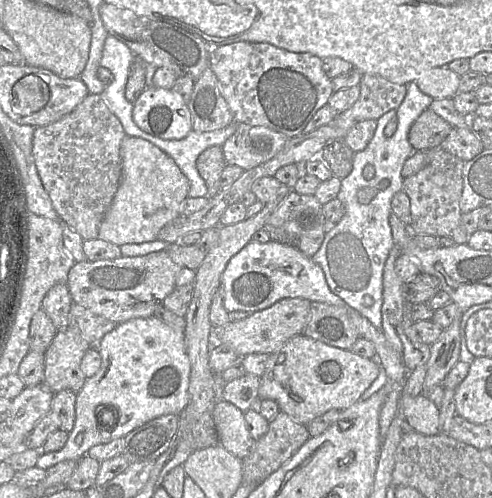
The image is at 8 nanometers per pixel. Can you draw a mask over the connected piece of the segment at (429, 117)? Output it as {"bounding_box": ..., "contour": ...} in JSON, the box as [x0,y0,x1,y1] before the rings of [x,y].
{"bounding_box":[408,109,452,151],"contour":[[[430,109],[422,112],[409,129],[408,141],[416,151],[440,147],[452,125]]]}

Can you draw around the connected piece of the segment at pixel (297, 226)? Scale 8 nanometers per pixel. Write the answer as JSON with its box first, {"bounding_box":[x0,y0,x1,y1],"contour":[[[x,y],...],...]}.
{"bounding_box":[263,189,325,258],"contour":[[[291,189],[271,213],[263,228],[269,233],[272,241],[292,246],[311,258],[319,250],[324,240],[323,225],[325,221],[323,205],[315,195],[298,194]]]}

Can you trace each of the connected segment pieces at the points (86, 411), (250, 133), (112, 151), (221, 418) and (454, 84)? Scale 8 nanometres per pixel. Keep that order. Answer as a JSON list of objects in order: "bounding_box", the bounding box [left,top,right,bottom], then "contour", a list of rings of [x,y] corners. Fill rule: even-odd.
[{"bounding_box":[36,316,190,470],"contour":[[[152,316],[148,318],[135,318],[120,324],[117,324],[116,327],[107,333],[95,346],[100,353],[102,363],[98,372],[90,378],[86,378],[85,383],[81,390],[76,395],[76,404],[75,404],[75,423],[74,427],[69,433],[68,440],[64,447],[58,451],[54,452],[40,452],[40,455],[37,460],[36,466],[43,469],[48,470],[52,466],[56,465],[59,462],[67,461],[67,460],[74,460],[79,461],[83,456],[87,455],[88,450],[98,444],[106,444],[114,439],[117,438],[125,438],[127,434],[129,434],[135,428],[143,425],[144,423],[157,418],[162,415],[166,414],[175,414],[179,415],[187,406],[189,402],[189,394],[188,388],[190,383],[190,360],[186,352],[185,347],[185,337],[184,332],[176,331],[175,329],[171,328],[167,324],[160,321],[157,317]],[[104,407],[105,410],[112,409],[115,411],[116,414],[116,422],[112,429],[103,429],[100,424],[100,420],[98,418],[98,410]]]},{"bounding_box":[221,123,288,170],"contour":[[[237,123],[235,132],[221,149],[227,165],[250,170],[276,156],[288,141],[288,137],[265,126]]]},{"bounding_box":[33,93,125,241],"contour":[[[90,93],[60,120],[35,129],[33,155],[43,186],[61,221],[84,241],[98,238],[100,224],[118,189],[120,145],[125,136],[122,124],[101,95]]]},{"bounding_box":[213,400,255,460],"contour":[[[226,400],[217,401],[213,420],[221,446],[241,460],[250,454],[255,440],[247,428],[242,410]]]},{"bounding_box":[416,66,460,99],"contour":[[[442,66],[422,74],[416,83],[424,94],[433,99],[452,99],[458,93],[460,76],[447,66]]]}]

